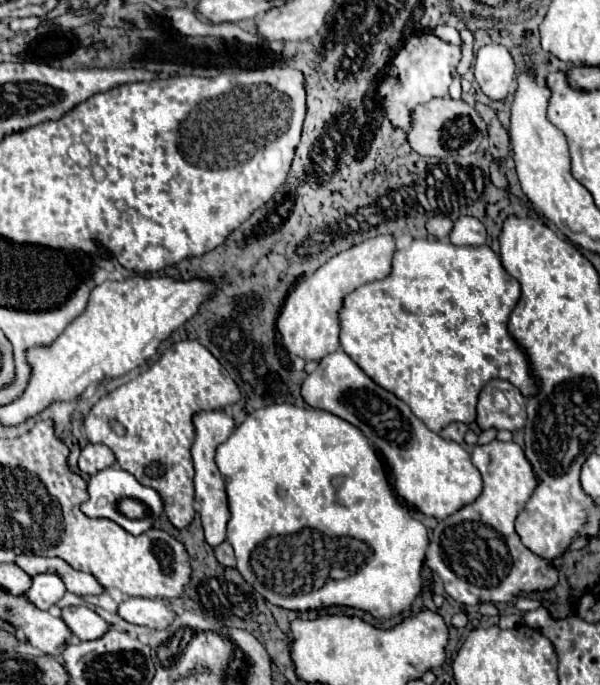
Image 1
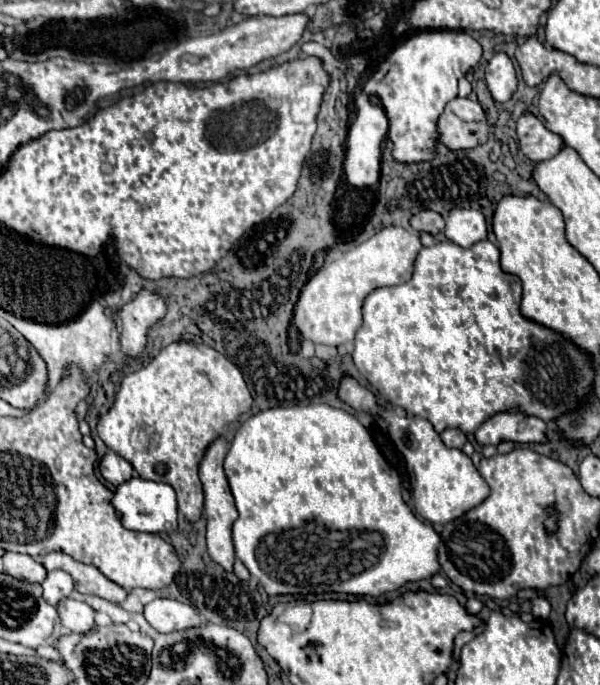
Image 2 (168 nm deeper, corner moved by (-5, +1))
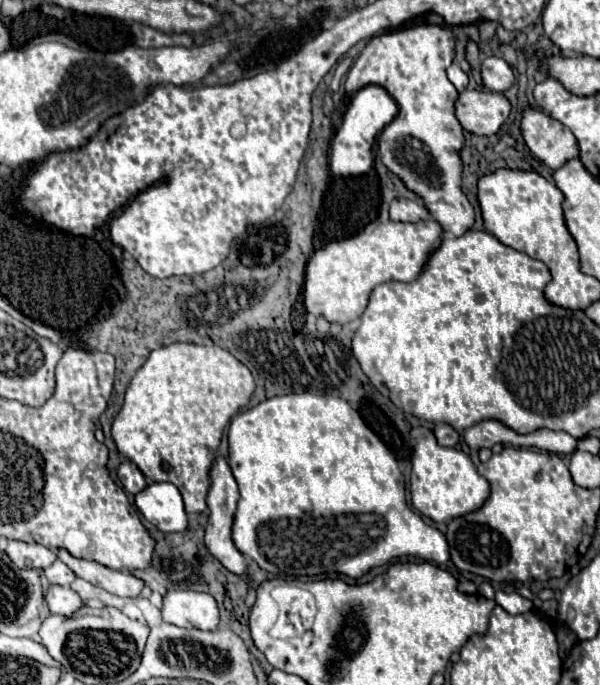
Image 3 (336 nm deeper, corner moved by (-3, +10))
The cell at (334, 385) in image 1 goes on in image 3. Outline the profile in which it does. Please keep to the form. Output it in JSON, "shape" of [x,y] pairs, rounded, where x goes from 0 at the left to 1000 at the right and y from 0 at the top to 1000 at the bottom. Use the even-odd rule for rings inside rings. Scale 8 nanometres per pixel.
{"shape":[[[707,622],[687,628],[687,636],[693,639],[683,695],[683,724],[690,742],[723,762],[750,762],[780,747],[793,747],[793,742],[813,730],[813,701],[797,692],[780,663],[760,654],[730,651],[720,628]]]}

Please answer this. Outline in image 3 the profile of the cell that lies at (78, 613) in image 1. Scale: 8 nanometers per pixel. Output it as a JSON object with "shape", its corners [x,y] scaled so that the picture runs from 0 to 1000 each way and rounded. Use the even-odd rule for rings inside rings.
{"shape":[[[80,855],[77,879],[83,893],[100,899],[120,899],[137,885],[133,870],[120,858],[107,858],[107,855]]]}

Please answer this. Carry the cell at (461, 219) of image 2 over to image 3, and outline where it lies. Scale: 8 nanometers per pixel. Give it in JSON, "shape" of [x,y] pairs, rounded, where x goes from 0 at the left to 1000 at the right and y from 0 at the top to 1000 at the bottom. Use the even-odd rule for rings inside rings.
{"shape":[[[683,38],[657,47],[643,47],[633,53],[623,53],[613,67],[603,73],[603,79],[593,85],[587,99],[577,111],[577,137],[587,140],[597,134],[597,128],[627,123],[637,126],[663,152],[663,169],[633,193],[630,199],[630,222],[637,231],[637,239],[660,254],[673,272],[690,280],[707,301],[713,304],[717,315],[737,327],[743,339],[753,339],[757,345],[770,345],[777,336],[790,327],[790,307],[773,286],[767,274],[770,260],[770,234],[767,219],[773,213],[773,187],[767,187],[767,178],[760,175],[760,146],[763,131],[743,111],[743,99],[757,88],[757,50],[737,38]]]}

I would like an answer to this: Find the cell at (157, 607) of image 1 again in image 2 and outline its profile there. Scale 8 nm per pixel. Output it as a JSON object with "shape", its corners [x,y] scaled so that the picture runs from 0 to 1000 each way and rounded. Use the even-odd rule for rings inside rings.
{"shape":[[[257,874],[247,883],[240,883],[240,901],[243,907],[263,921],[263,924],[287,924],[313,915],[337,912],[337,901],[310,880],[300,880],[293,874]]]}

